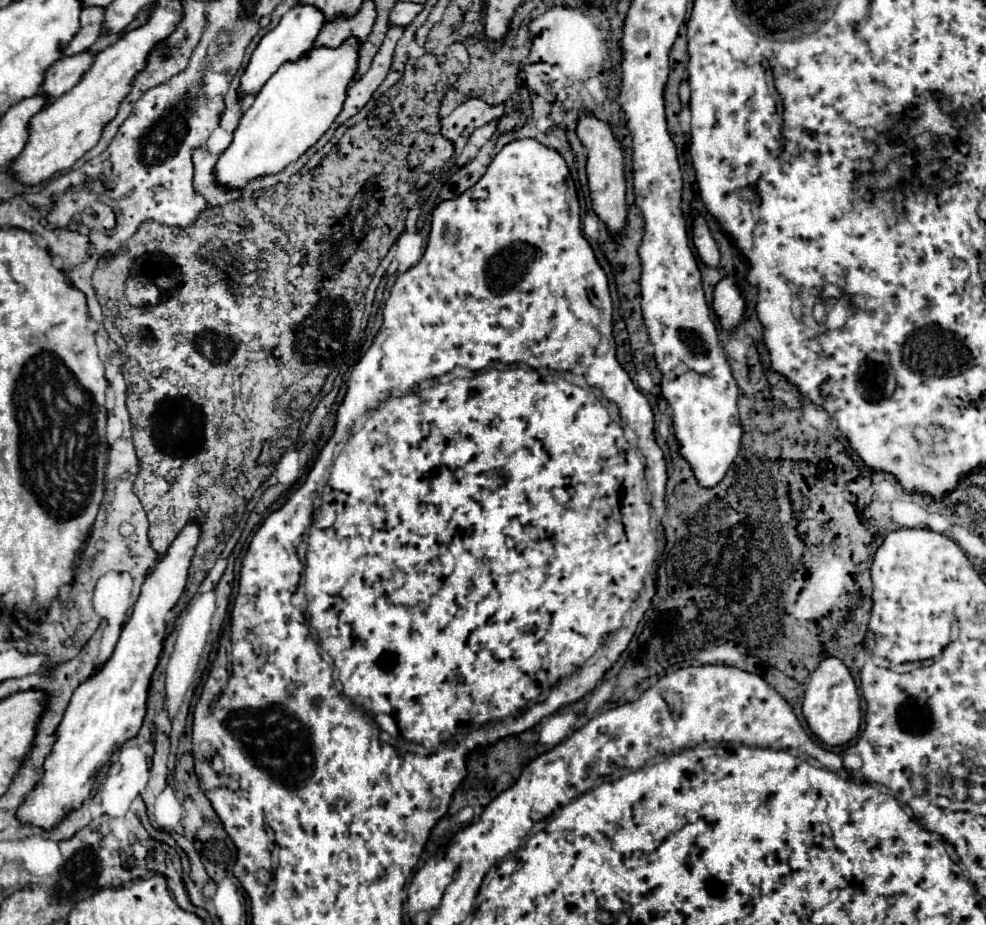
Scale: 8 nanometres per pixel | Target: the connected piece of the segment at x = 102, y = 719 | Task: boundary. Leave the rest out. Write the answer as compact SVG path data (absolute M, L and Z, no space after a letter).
M189 523L175 537L165 557L157 561L155 571L147 575L133 615L123 627L111 659L73 693L63 721L55 731L53 749L43 763L43 777L27 793L27 797L23 797L23 803L17 809L17 817L21 823L41 827L45 831L59 825L59 821L63 821L67 813L73 813L75 809L79 809L79 805L85 803L97 779L97 773L111 759L113 751L139 733L145 717L145 701L151 675L159 663L159 655L163 649L167 629L165 617L183 593L199 533L201 527L197 523Z

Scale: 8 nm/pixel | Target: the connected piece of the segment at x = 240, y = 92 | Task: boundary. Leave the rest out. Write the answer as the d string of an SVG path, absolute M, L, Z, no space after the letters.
M295 5L289 13L285 13L279 21L279 25L275 29L271 29L255 47L241 79L239 79L239 89L237 89L237 97L245 99L247 95L257 95L263 85L267 83L267 79L287 61L297 61L303 53L307 53L307 49L311 49L315 37L319 35L319 29L323 27L325 19L321 15L321 11L317 11L311 5Z

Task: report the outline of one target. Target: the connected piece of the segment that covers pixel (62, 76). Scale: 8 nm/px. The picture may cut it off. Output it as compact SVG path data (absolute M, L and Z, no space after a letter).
M83 51L73 57L61 57L59 61L55 61L55 65L51 65L51 69L47 69L47 77L43 79L39 93L47 97L47 103L53 103L63 93L73 89L91 65L93 55L89 51Z

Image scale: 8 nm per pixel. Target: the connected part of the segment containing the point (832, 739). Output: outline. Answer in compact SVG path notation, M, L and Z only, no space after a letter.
M827 657L821 661L821 665L813 671L811 681L805 691L803 699L803 717L807 719L809 729L817 739L829 747L839 747L849 743L857 733L861 725L861 705L855 681L849 673L849 669L843 665L837 657Z

